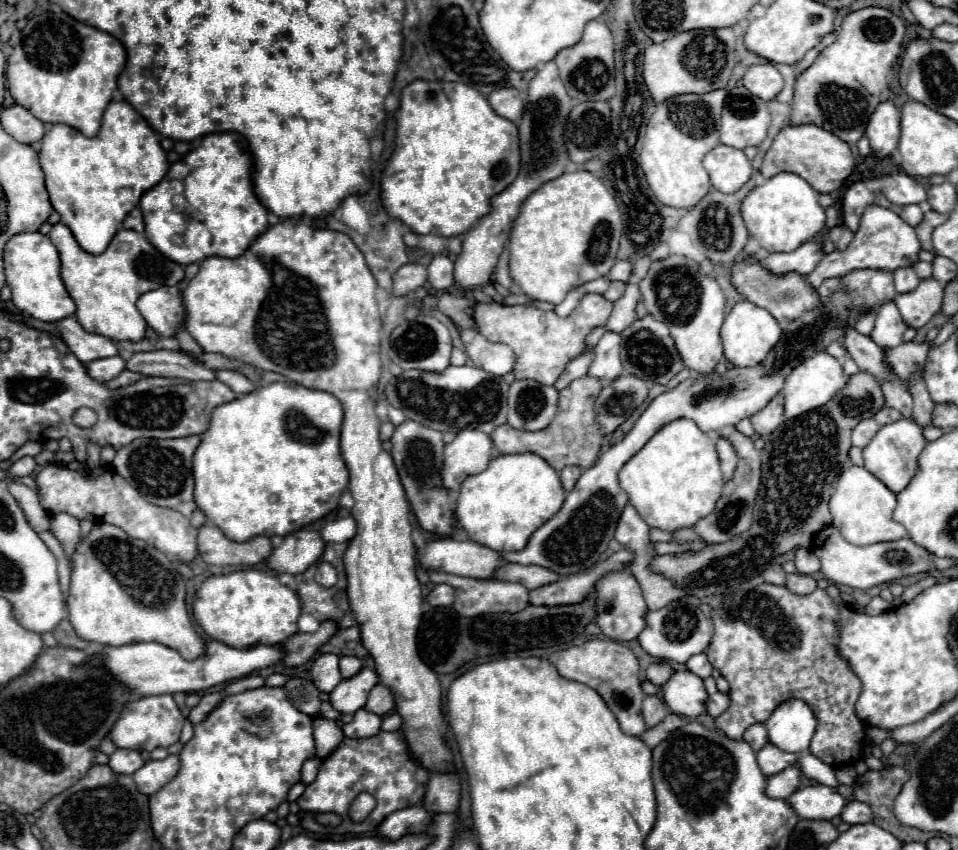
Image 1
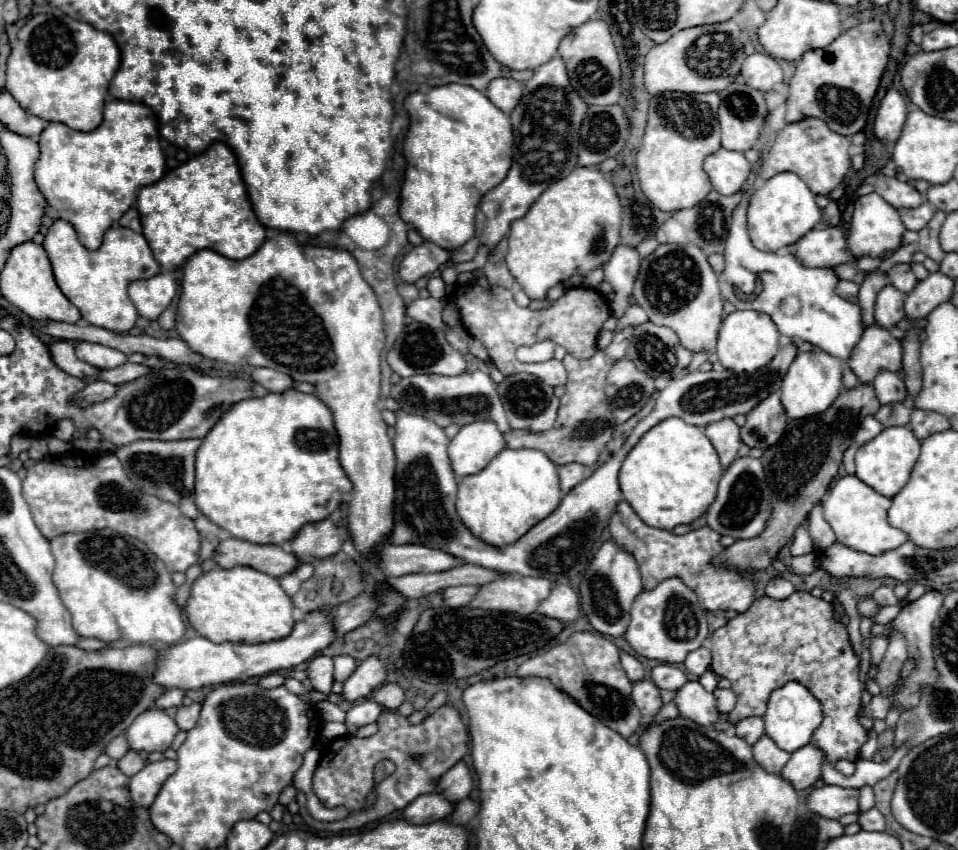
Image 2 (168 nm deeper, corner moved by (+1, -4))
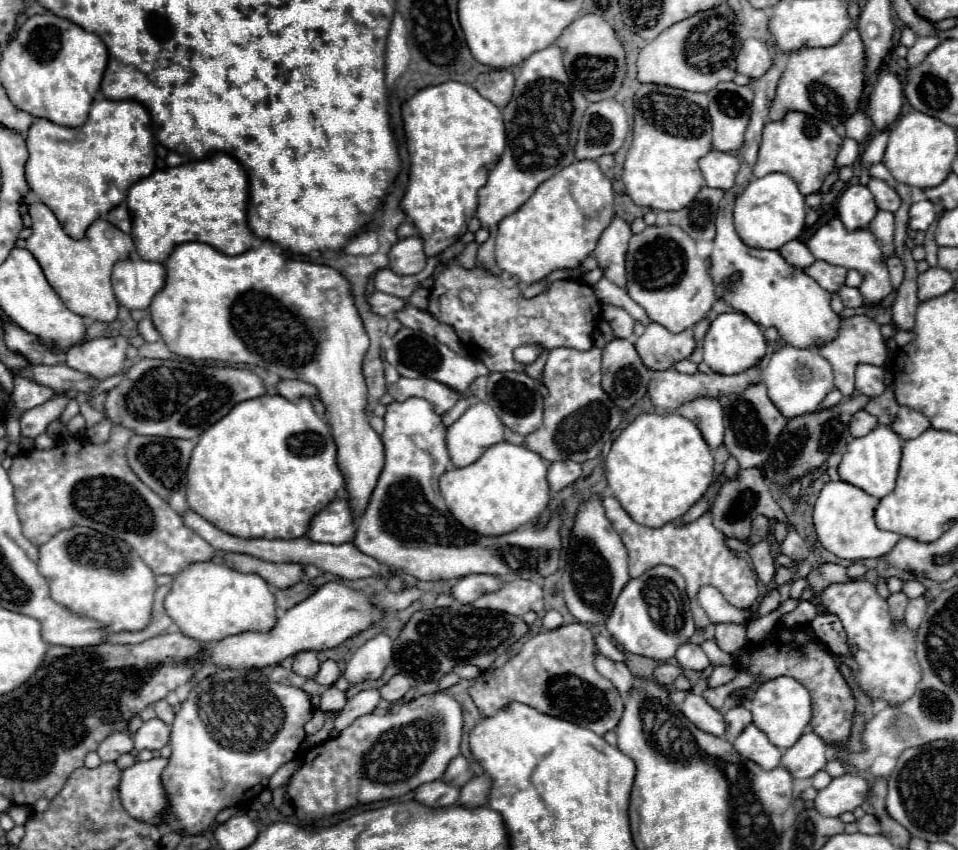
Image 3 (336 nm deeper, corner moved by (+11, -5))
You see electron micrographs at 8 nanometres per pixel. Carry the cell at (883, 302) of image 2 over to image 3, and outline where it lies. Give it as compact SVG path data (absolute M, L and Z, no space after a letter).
M831 219L829 223L821 225L813 237L807 243L809 251L813 253L815 259L827 261L831 265L841 265L845 269L855 269L861 273L863 283L861 283L861 295L865 301L869 301L871 305L877 305L885 295L889 295L893 291L891 283L889 283L889 271L887 271L887 263L885 263L885 255L873 235L871 229L857 229L857 231L847 231L845 225L839 219Z

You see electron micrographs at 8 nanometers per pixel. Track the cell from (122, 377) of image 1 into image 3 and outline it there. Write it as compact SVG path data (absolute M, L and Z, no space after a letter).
M69 397L51 399L47 403L43 403L43 405L37 405L37 407L29 409L29 411L25 411L21 415L21 419L19 419L19 423L21 423L21 435L23 437L31 437L31 439L41 435L51 421L59 419L59 415L63 413L67 401L69 401Z

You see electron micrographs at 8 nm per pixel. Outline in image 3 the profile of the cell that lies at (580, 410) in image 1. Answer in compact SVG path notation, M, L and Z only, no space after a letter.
M559 347L559 349L549 351L549 359L543 369L543 385L549 391L549 395L545 397L545 403L549 403L549 409L545 409L545 425L547 427L541 427L539 431L527 435L525 447L539 453L549 463L563 461L563 459L583 463L587 459L595 459L603 449L601 437L609 425L611 411L615 409L615 403L609 399L609 395L601 387L601 349L593 347L589 351L577 351L577 349Z

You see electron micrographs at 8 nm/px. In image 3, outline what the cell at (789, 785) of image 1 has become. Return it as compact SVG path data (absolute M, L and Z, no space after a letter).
M813 731L801 735L801 739L789 747L781 759L781 765L795 779L809 779L821 771L827 763L827 743Z

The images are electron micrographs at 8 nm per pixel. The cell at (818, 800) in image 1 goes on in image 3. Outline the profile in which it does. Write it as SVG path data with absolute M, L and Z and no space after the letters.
M845 773L835 777L825 789L817 793L815 809L825 817L839 817L845 811L853 811L855 807L863 805L863 801L867 801L869 787L869 781L861 775Z

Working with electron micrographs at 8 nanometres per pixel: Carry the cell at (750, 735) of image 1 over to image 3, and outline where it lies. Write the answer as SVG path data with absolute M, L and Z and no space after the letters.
M735 705L725 713L725 721L727 721L727 737L735 739L751 723L751 711L745 709L743 705Z

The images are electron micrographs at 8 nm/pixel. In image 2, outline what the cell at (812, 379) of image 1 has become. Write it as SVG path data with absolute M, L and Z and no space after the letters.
M823 350L815 352L799 352L793 364L789 366L783 384L781 384L781 398L783 408L787 410L789 418L805 418L813 414L821 414L835 402L835 398L841 394L841 364L837 358Z

